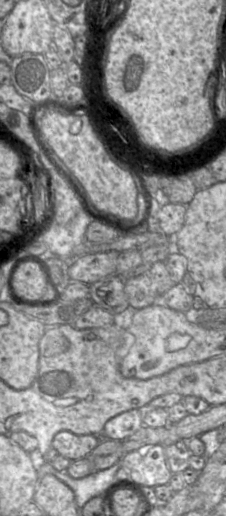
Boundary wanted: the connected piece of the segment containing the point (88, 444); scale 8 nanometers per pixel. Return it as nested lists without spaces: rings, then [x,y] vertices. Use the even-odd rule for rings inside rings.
[[[63,430],[55,434],[52,441],[52,448],[59,455],[70,460],[79,460],[86,458],[99,442],[100,437],[97,435],[77,435]]]

